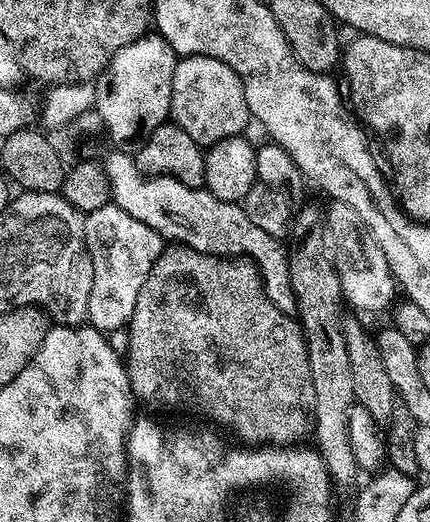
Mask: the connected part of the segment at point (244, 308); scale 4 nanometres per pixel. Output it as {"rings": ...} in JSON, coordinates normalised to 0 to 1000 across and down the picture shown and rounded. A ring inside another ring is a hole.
{"rings":[[[393,467],[377,477],[370,498],[360,498],[360,513],[351,513],[351,521],[342,529],[342,536],[333,536],[333,552],[323,559],[323,575],[314,575],[314,598],[295,623],[295,663],[300,655],[300,690],[295,682],[295,707],[300,713],[300,741],[309,745],[312,764],[337,770],[367,770],[374,778],[433,778],[440,785],[460,785],[467,793],[479,793],[495,808],[507,808],[514,816],[526,816],[533,824],[544,824],[560,839],[574,839],[584,851],[635,851],[647,843],[691,843],[700,830],[709,824],[709,814],[721,814],[723,787],[728,784],[728,730],[723,728],[723,705],[714,690],[714,667],[709,665],[709,648],[700,640],[698,615],[681,602],[663,602],[649,590],[640,590],[640,582],[630,582],[630,575],[621,567],[614,548],[607,546],[607,523],[586,502],[570,494],[514,494],[507,487],[474,487],[460,479],[447,479],[440,471],[419,467]]]}

